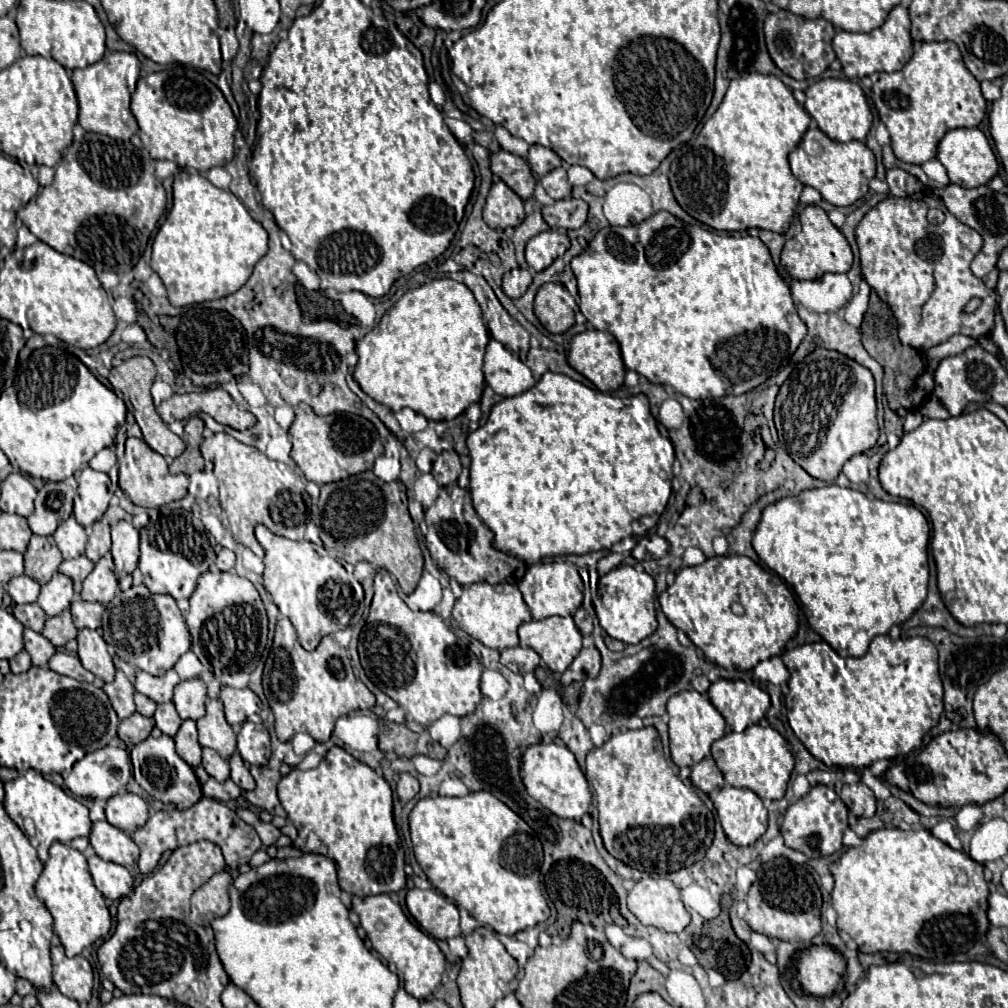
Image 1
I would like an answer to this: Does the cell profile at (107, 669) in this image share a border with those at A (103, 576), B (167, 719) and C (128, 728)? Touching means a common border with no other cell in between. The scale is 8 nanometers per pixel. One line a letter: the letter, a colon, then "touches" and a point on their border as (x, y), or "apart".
A: apart
B: apart
C: apart

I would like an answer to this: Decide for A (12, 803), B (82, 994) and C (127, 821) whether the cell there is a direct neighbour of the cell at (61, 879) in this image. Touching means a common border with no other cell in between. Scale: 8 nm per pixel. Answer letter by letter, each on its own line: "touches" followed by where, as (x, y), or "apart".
A: touches (51, 844)
B: touches (67, 955)
C: apart

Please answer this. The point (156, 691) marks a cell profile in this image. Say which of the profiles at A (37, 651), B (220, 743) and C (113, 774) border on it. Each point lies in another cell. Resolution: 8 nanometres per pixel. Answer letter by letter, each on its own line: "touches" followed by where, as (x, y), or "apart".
A: apart
B: apart
C: apart

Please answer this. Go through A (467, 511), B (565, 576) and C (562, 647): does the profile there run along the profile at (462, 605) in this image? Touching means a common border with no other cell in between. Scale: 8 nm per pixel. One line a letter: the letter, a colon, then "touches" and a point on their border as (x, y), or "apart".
A: touches (490, 583)
B: touches (524, 600)
C: touches (517, 630)

